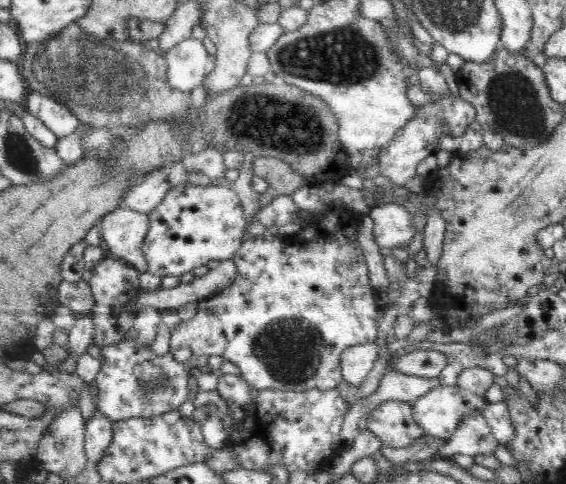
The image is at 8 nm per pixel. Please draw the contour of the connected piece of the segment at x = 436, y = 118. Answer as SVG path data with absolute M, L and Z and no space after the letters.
M424 67L418 71L419 86L424 92L432 92L440 95L440 102L427 103L416 106L416 116L412 116L412 120L396 132L396 138L380 148L380 155L376 158L379 162L378 174L386 176L394 184L404 186L411 178L416 176L416 166L420 164L428 156L435 155L438 152L437 139L445 136L445 128L450 129L450 136L462 136L465 130L470 128L470 124L476 120L476 107L462 98L455 98L449 91L446 81L442 77L440 71L435 67Z

